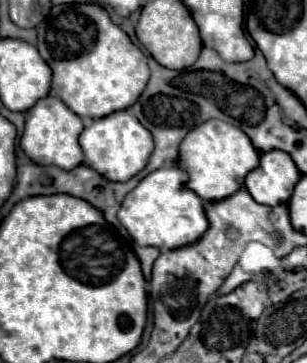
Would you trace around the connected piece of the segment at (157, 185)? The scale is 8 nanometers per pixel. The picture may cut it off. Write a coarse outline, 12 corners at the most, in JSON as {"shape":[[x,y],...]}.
{"shape":[[163,166],[117,216],[139,246],[197,242],[209,220],[187,172]]}

